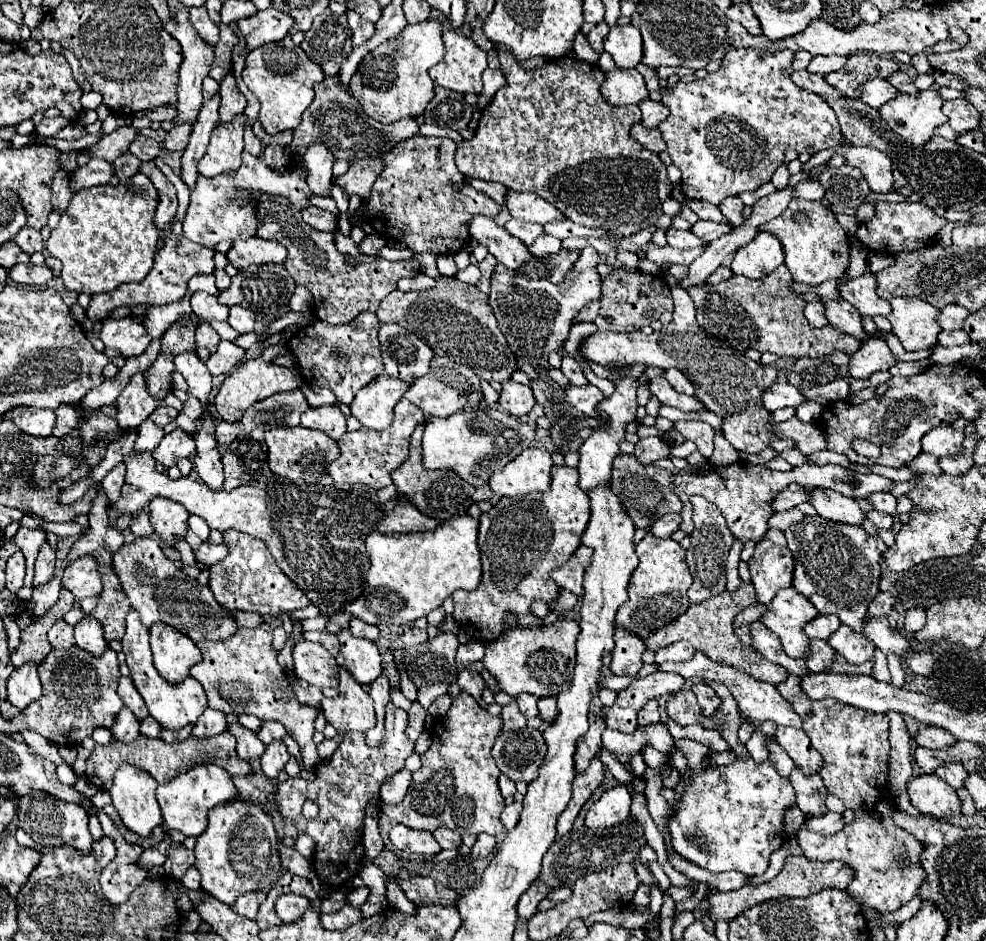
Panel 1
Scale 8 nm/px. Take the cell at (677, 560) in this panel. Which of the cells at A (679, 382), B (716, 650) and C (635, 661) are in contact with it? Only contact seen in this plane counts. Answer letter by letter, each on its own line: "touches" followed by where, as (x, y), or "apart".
A: apart
B: touches (668, 624)
C: touches (630, 632)

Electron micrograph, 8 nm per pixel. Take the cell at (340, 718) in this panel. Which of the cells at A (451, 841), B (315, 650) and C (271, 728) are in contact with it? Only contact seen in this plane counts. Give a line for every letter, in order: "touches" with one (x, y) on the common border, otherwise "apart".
A: apart
B: touches (338, 677)
C: apart

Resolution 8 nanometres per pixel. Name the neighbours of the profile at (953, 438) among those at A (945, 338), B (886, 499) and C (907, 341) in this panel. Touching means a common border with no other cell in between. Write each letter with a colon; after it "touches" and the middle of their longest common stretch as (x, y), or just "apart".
A: apart
B: apart
C: apart

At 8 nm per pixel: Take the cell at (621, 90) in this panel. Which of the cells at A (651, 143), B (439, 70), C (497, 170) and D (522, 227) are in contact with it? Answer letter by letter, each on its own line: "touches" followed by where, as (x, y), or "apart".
A: apart
B: apart
C: touches (609, 102)
D: apart

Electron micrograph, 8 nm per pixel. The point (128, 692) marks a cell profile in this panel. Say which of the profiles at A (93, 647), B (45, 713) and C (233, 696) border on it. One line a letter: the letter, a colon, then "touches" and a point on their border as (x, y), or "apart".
A: apart
B: touches (118, 694)
C: apart

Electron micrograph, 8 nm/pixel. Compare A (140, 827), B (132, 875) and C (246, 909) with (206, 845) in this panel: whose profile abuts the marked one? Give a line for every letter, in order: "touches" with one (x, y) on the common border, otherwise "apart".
A: apart
B: apart
C: touches (248, 892)

